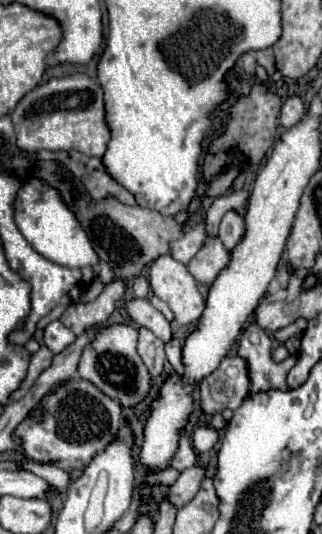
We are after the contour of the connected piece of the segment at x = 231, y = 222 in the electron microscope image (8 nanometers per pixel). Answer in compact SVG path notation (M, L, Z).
M229 210L223 220L221 220L221 226L219 226L219 238L223 242L223 246L233 252L233 248L241 242L245 234L245 220L241 216L235 216L233 210Z

